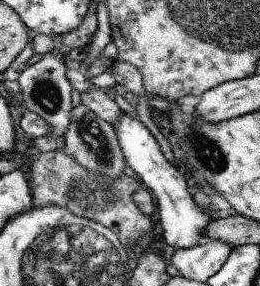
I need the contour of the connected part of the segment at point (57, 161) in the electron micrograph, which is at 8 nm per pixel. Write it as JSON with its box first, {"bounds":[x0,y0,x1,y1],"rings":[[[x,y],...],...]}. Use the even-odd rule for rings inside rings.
{"bounds":[26,152,153,244],"rings":[[[40,152],[27,159],[26,178],[31,190],[34,207],[54,205],[67,209],[74,216],[82,217],[111,230],[121,244],[134,244],[151,230],[153,222],[144,215],[132,201],[132,194],[140,189],[141,183],[131,173],[120,173],[117,179],[109,179],[105,174],[87,169],[78,164],[65,152]]]}

